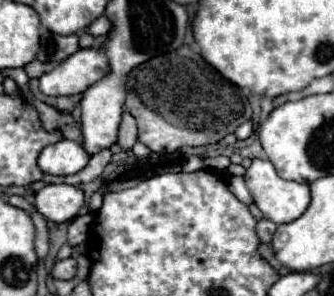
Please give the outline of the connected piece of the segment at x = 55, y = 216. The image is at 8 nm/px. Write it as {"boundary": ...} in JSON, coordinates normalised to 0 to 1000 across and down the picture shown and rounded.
{"boundary":[[[135,625],[105,652],[105,699],[135,740],[195,753],[237,726],[237,706],[249,699],[249,645],[219,625]]]}

